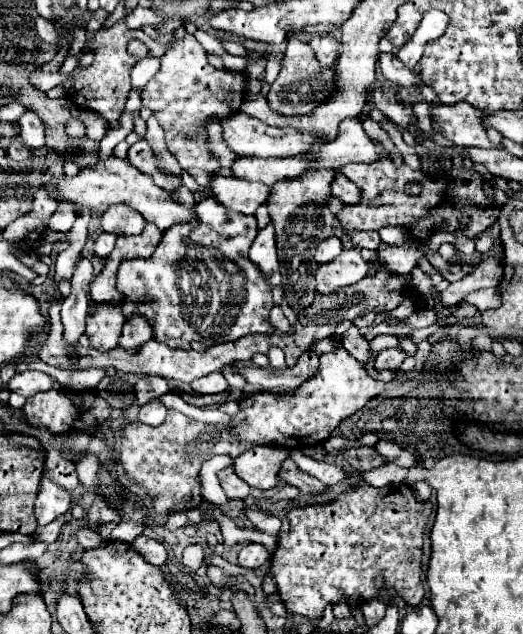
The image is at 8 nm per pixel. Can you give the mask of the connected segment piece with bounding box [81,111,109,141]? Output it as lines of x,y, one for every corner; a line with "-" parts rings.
83,111
83,123
85,123
85,129
87,129
87,137
95,139
95,141
101,141
101,137
107,133
107,127
109,123
103,119
103,117
95,117
95,115
87,115

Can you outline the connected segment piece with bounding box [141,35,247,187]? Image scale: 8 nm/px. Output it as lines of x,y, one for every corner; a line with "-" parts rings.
185,35
183,39
175,41
161,57
159,75
155,75
145,85
141,97
143,105
147,105
161,123
171,155
181,163
183,169
191,173
199,185
207,187
209,179
221,169
221,163
207,147
205,123
207,119
225,119
239,111
243,99
247,97
247,75
243,71
211,67
197,39
193,35

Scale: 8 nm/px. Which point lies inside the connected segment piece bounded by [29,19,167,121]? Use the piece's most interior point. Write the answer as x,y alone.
104,86

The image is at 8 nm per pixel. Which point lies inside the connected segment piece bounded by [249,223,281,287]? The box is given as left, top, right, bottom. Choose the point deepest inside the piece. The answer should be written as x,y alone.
263,253

